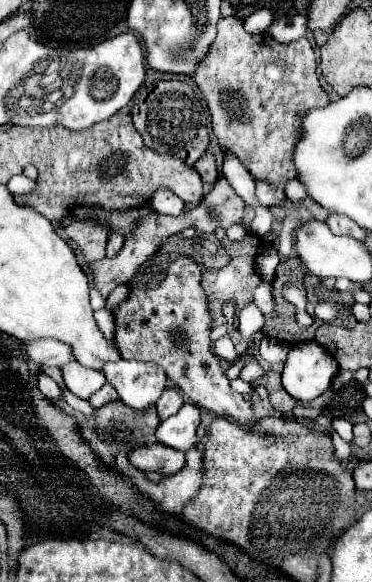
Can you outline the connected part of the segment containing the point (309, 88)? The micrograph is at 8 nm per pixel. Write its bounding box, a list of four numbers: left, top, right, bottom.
[190,17,330,189]

